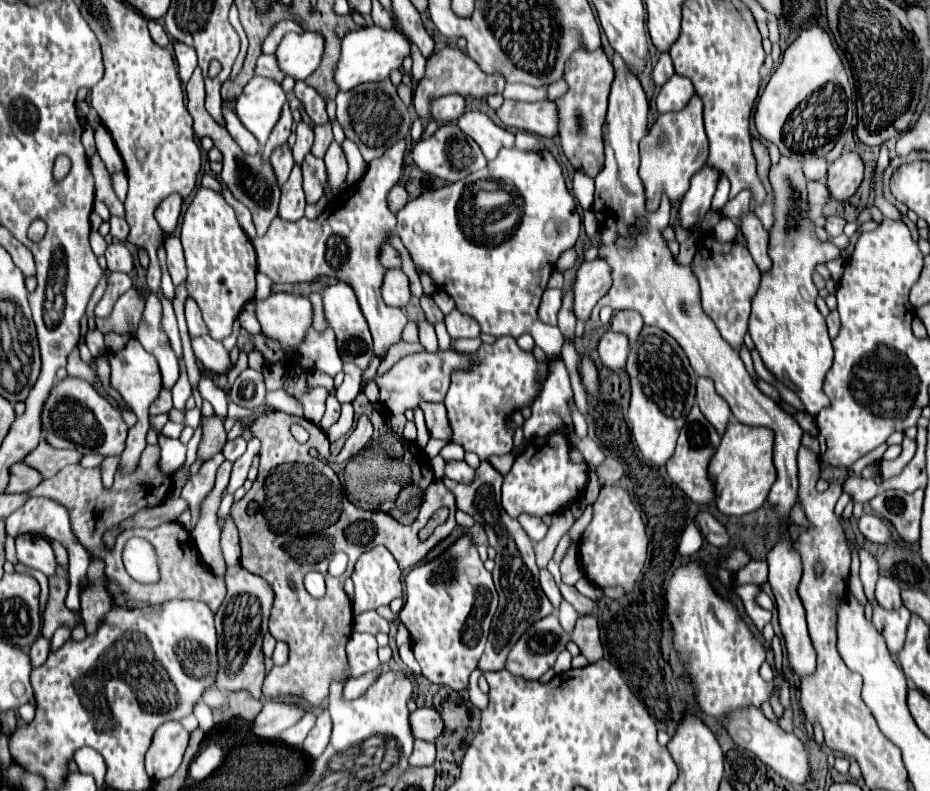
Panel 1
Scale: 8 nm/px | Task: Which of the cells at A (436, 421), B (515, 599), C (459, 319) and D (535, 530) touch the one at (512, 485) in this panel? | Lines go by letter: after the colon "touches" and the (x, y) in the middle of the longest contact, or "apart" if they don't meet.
A: apart
B: touches (502, 504)
C: apart
D: touches (529, 514)

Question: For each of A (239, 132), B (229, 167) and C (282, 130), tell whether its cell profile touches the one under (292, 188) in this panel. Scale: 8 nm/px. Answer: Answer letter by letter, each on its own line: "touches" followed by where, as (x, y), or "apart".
A: apart
B: touches (279, 201)
C: apart

